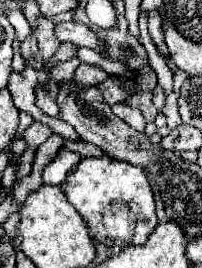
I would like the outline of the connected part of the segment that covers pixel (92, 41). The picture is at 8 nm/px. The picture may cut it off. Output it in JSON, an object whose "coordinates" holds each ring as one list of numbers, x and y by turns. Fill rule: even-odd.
{"coordinates":[[68,21,68,23,58,23,56,25,56,37,60,41,68,41,68,43,74,43,78,47,88,47,88,49,94,49,98,53,104,55,106,51,106,45,104,41,84,23,76,23,76,21]]}

